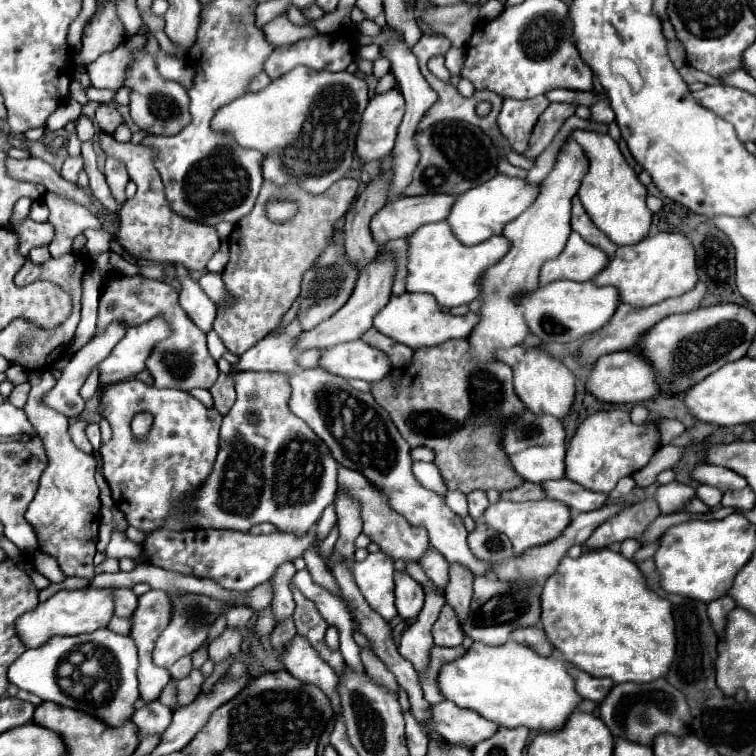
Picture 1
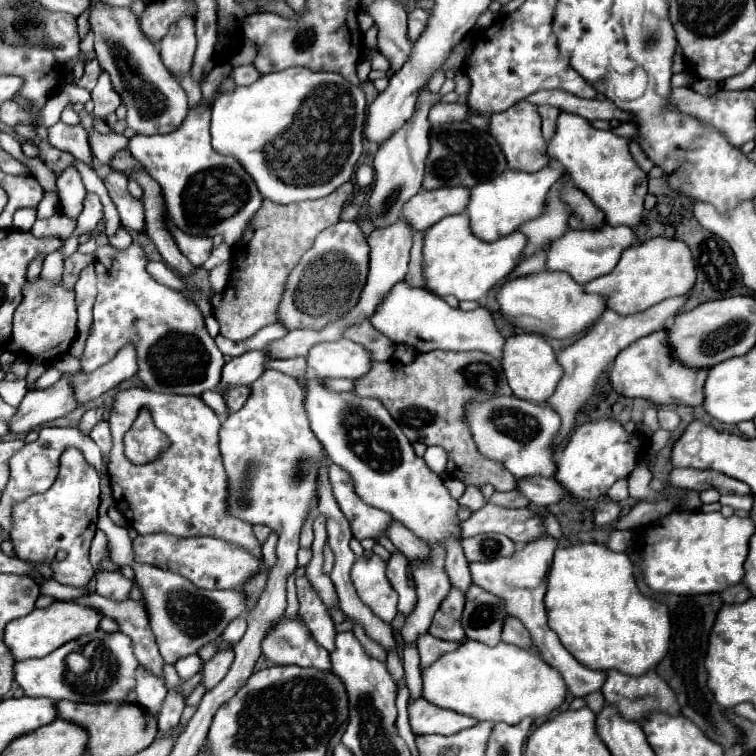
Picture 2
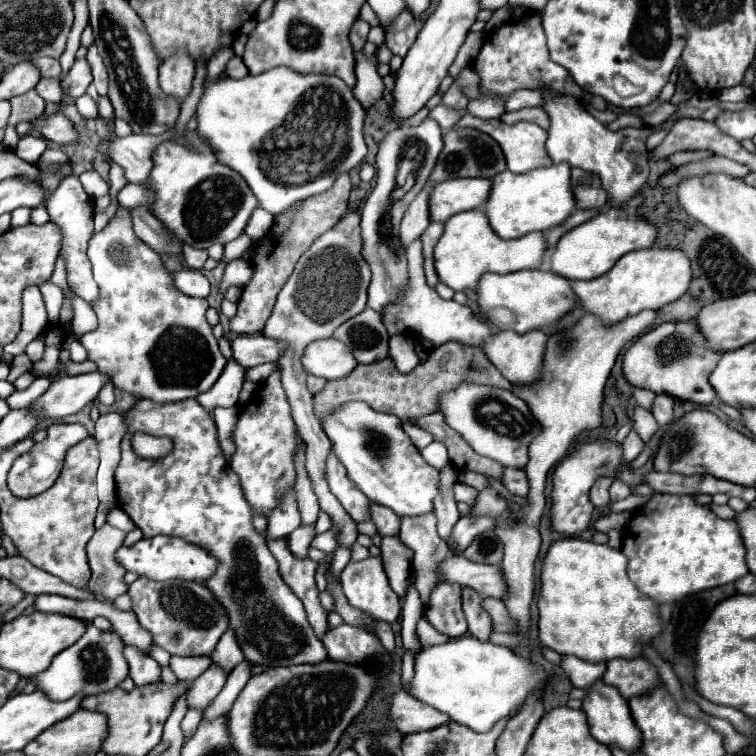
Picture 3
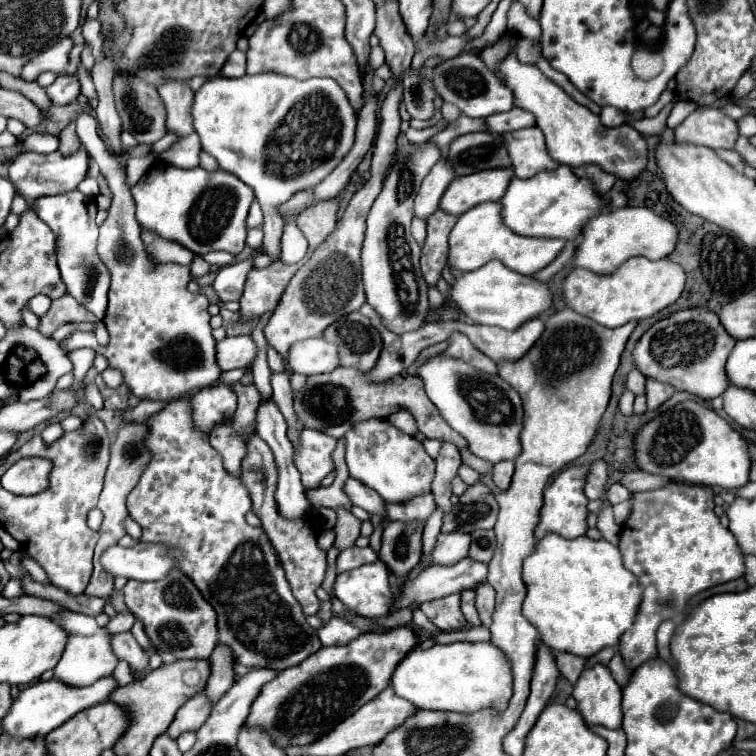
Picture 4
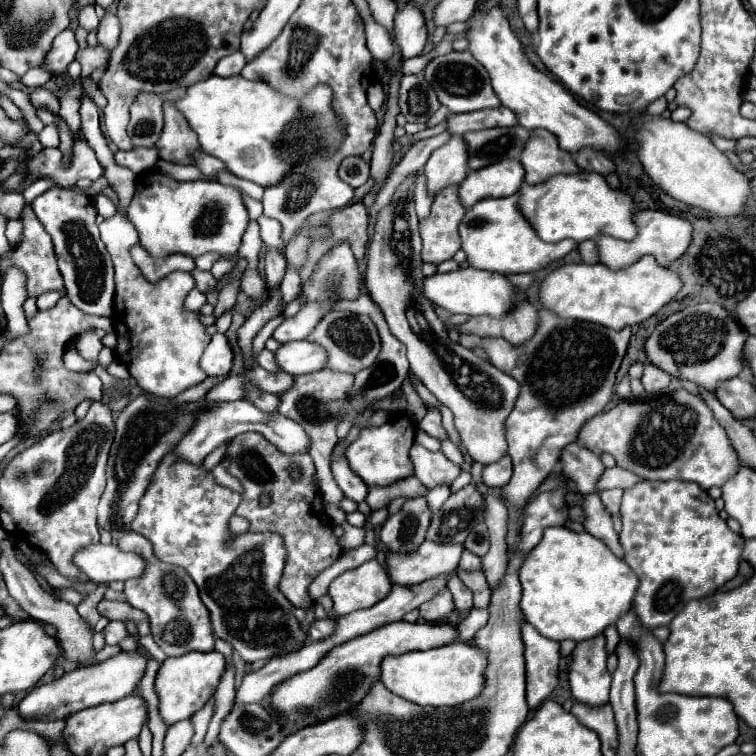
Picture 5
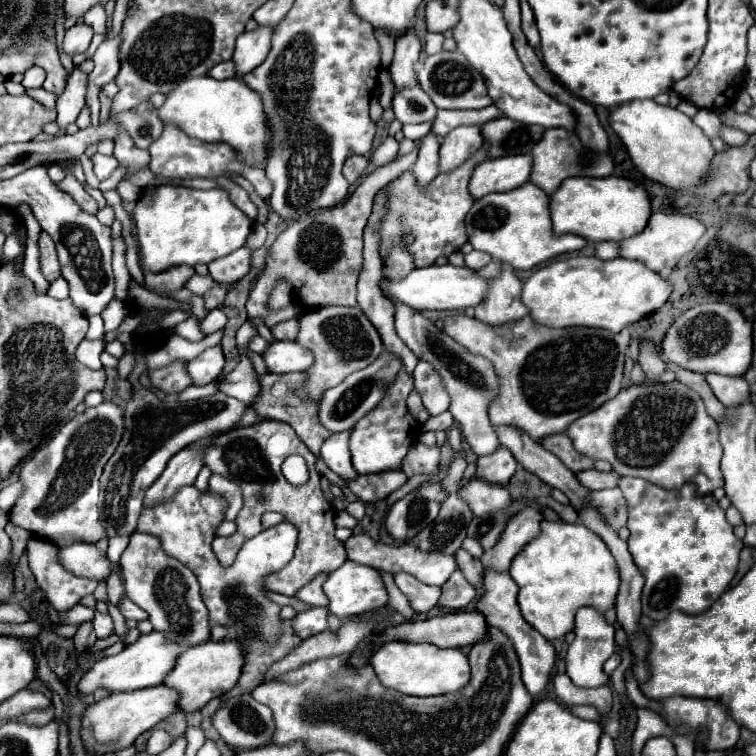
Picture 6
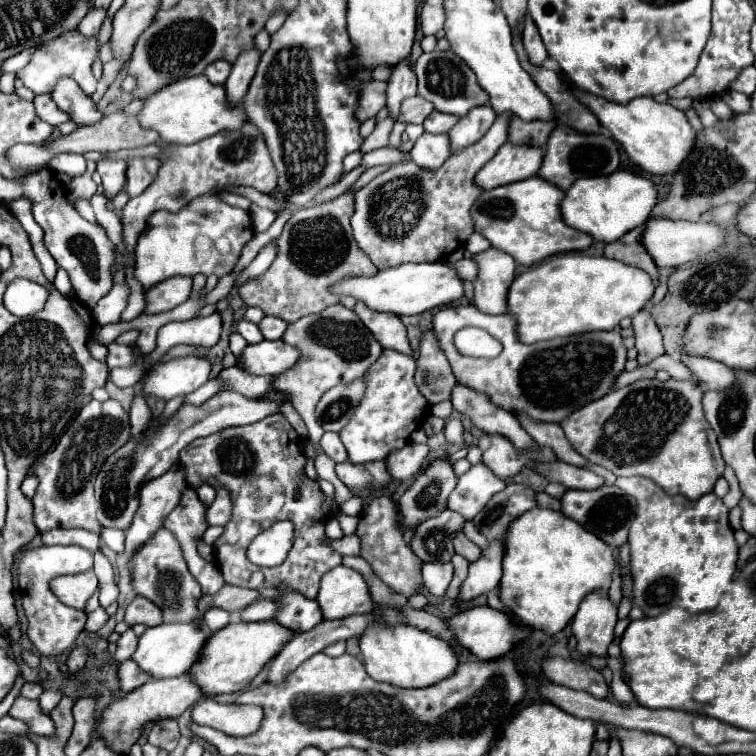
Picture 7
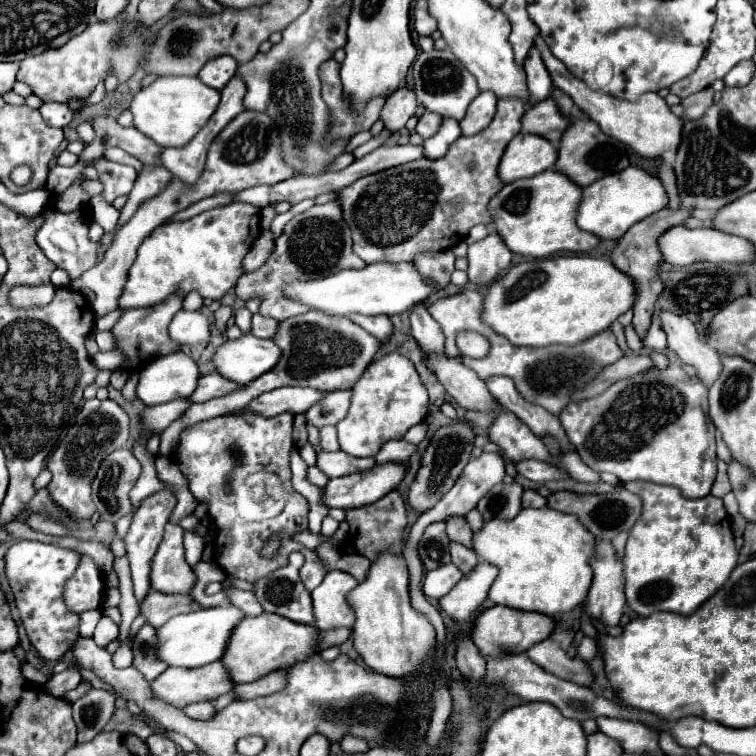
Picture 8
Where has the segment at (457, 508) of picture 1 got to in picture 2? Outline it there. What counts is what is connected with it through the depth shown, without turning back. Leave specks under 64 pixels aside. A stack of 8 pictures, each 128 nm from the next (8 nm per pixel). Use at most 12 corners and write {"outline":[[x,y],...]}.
{"outline":[[446,478],[444,484],[454,500],[464,494],[462,480]]}

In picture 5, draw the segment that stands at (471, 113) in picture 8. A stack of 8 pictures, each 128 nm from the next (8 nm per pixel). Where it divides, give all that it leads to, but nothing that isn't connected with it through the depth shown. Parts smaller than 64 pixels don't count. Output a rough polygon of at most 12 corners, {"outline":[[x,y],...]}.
{"outline":[[454,134],[424,166],[428,190],[460,184],[468,144]]}

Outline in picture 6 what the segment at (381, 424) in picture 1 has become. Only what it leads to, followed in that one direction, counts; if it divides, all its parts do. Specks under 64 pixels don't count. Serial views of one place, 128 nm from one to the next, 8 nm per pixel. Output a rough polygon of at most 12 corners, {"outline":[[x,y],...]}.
{"outline":[[402,366],[350,434],[358,474],[400,468],[418,422]]}

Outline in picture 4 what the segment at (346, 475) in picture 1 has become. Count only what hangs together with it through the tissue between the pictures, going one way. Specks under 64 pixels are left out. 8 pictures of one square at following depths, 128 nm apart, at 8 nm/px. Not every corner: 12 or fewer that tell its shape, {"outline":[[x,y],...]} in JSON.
{"outline":[[300,430],[294,464],[306,490],[334,470],[336,440]]}

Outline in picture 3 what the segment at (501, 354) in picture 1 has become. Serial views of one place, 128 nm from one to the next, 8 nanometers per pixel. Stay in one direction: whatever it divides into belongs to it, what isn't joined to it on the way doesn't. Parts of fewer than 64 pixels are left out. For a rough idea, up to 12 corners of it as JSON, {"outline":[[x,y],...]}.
{"outline":[[422,240],[408,246],[410,282],[384,312],[388,334],[434,346],[480,346],[492,330],[426,284]]}

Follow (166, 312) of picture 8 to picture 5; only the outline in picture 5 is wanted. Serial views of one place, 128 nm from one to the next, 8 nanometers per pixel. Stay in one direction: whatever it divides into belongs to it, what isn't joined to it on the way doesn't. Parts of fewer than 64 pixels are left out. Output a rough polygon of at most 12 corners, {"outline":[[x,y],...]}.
{"outline":[[132,246],[136,266],[150,282],[176,270],[192,272],[190,256],[176,254],[152,260],[142,246]]}

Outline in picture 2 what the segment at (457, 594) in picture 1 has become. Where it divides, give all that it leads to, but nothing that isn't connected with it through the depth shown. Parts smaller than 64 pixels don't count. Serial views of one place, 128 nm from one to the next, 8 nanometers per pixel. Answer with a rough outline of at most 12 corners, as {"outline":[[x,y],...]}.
{"outline":[[458,538],[446,542],[450,582],[466,592],[472,584]]}

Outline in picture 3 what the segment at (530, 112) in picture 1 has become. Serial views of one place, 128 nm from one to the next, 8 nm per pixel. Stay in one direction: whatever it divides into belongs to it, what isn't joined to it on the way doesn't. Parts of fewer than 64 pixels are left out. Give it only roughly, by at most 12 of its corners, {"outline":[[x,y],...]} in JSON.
{"outline":[[464,114],[458,128],[492,136],[508,170],[550,166],[546,130]]}

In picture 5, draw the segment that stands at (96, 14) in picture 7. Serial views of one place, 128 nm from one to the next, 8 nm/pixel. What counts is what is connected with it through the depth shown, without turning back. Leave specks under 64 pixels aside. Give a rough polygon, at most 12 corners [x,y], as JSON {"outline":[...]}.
{"outline":[[70,28],[60,32],[48,52],[46,70],[60,74],[78,52]]}

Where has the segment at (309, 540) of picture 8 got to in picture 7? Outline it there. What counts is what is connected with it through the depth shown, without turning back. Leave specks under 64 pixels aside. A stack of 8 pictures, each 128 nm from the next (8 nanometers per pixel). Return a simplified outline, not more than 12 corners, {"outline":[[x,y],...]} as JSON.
{"outline":[[356,534],[328,540],[342,556],[358,556],[360,538]]}

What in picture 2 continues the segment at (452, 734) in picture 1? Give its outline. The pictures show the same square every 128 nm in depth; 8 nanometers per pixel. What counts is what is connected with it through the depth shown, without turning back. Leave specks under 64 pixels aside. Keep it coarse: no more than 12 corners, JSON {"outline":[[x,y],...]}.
{"outline":[[408,702],[412,732],[450,736],[476,724],[470,716]]}

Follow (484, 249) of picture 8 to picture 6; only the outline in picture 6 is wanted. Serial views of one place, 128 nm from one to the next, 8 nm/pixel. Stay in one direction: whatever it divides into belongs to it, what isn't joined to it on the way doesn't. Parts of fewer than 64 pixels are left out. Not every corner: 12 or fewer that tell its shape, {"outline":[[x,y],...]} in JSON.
{"outline":[[510,266],[488,280],[476,318],[504,324],[528,314]]}

